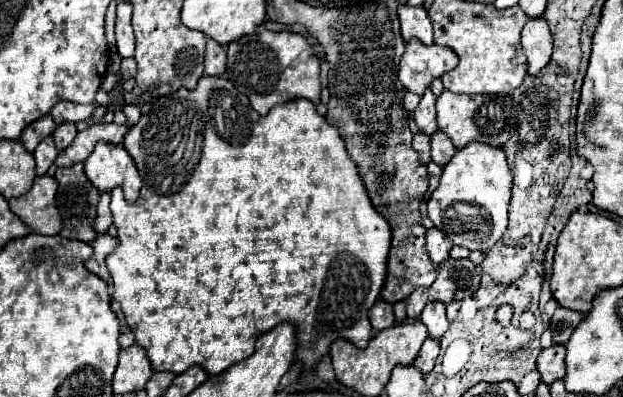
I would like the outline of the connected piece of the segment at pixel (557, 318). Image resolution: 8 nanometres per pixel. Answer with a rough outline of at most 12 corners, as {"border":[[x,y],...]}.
{"border":[[557,308],[549,330],[555,344],[567,344],[585,314]]}

